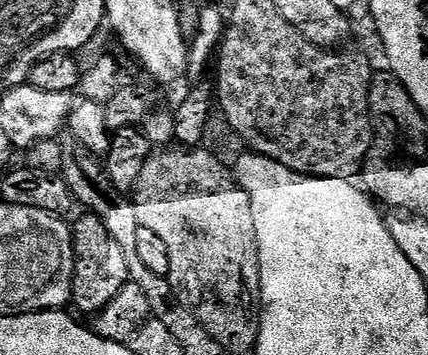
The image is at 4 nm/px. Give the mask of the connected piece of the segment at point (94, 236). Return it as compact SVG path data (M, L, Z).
M89 212L83 213L78 223L73 223L74 235L74 279L72 280L72 306L79 310L79 315L93 316L103 310L114 299L116 292L124 288L130 281L128 264L124 264L124 252L120 252L120 244L108 236L108 228Z

